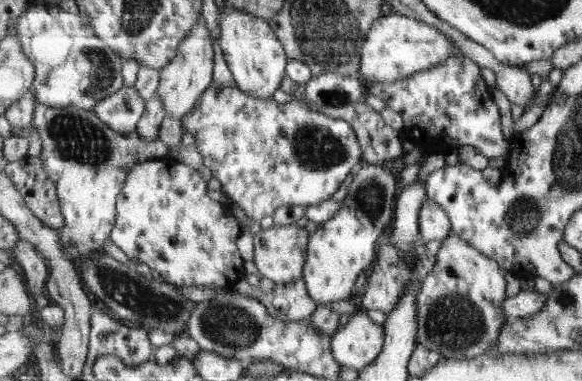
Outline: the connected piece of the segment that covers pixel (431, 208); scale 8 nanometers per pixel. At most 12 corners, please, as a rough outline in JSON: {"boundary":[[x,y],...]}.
{"boundary":[[427,199],[419,219],[425,241],[445,239],[453,224],[437,200]]}

